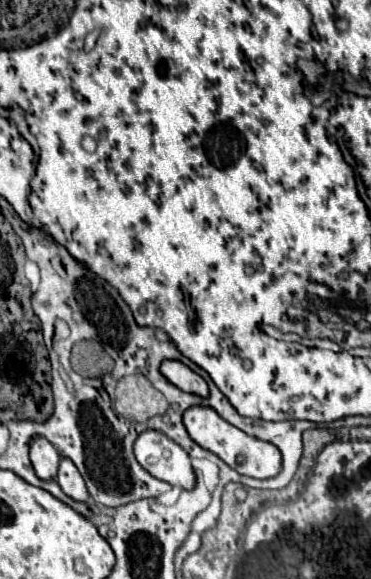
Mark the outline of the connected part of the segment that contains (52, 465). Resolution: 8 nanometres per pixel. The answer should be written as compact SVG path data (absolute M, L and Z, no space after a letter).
M41 436L33 438L31 442L31 464L35 468L35 474L41 480L53 480L59 472L59 460L61 456L57 454L57 450L43 440Z

